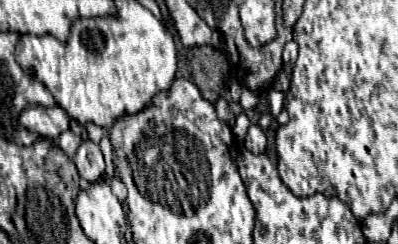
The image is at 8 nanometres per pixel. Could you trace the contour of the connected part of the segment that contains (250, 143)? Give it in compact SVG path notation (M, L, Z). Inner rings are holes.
M251 126L247 132L247 138L245 138L245 148L253 154L261 154L261 152L265 152L265 146L267 146L265 132L259 126Z

